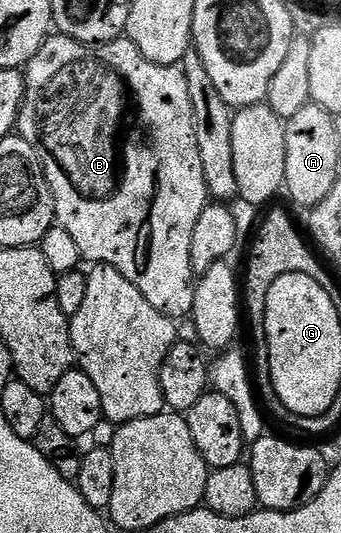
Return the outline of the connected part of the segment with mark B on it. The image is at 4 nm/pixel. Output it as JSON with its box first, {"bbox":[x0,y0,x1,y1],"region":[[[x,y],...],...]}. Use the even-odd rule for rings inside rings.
{"bbox":[16,34,208,322],"region":[[[54,34],[42,43],[38,53],[24,65],[24,75],[26,96],[22,99],[22,109],[18,111],[16,132],[25,140],[37,142],[44,152],[46,147],[46,152],[50,155],[46,156],[45,152],[41,161],[44,174],[48,178],[48,186],[52,190],[57,227],[68,230],[68,235],[74,239],[76,246],[80,246],[83,261],[91,265],[107,264],[120,270],[120,274],[124,274],[124,278],[128,278],[128,282],[132,282],[132,286],[136,286],[136,290],[140,290],[140,294],[144,294],[144,298],[148,298],[148,302],[152,302],[156,310],[160,310],[175,322],[185,321],[194,305],[196,283],[192,270],[192,230],[196,230],[196,221],[208,203],[208,193],[204,182],[204,169],[200,167],[200,146],[196,146],[192,98],[188,98],[188,82],[181,67],[148,62],[148,58],[144,58],[144,54],[136,50],[129,38],[119,38],[110,44],[94,47],[73,40],[70,36]]]}

